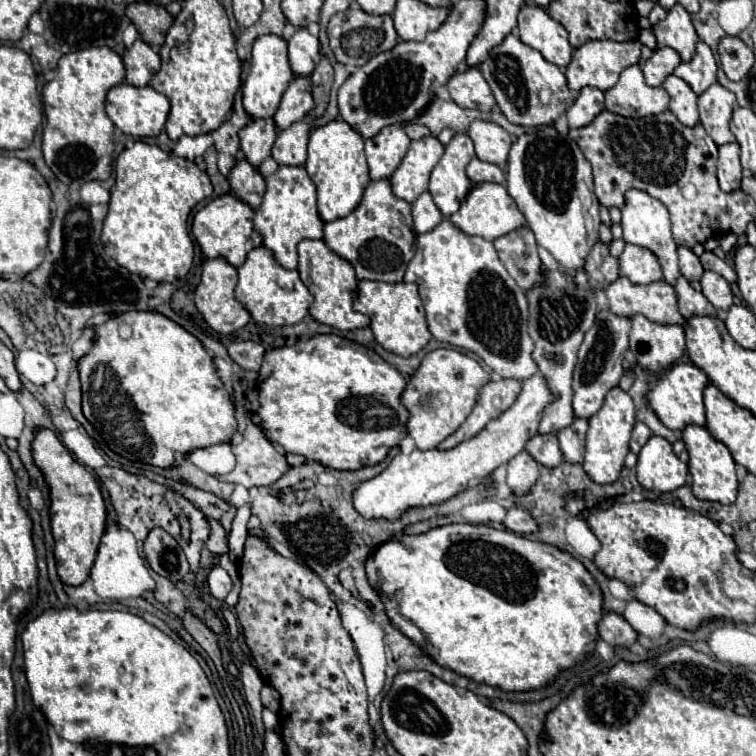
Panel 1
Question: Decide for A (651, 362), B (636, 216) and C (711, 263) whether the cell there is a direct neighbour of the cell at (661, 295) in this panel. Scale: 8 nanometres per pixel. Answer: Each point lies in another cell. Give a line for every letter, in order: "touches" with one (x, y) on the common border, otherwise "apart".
A: touches (656, 321)
B: touches (666, 282)
C: apart

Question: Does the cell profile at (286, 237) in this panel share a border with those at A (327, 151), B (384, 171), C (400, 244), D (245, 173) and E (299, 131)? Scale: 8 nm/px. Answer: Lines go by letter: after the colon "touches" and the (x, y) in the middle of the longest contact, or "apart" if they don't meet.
A: touches (315, 192)
B: apart
C: touches (323, 230)
D: touches (263, 195)
E: touches (291, 165)

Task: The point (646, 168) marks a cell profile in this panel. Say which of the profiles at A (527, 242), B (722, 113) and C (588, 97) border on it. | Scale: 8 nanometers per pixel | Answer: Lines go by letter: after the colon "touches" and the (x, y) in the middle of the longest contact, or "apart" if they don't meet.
A: apart
B: touches (708, 134)
C: touches (587, 123)

